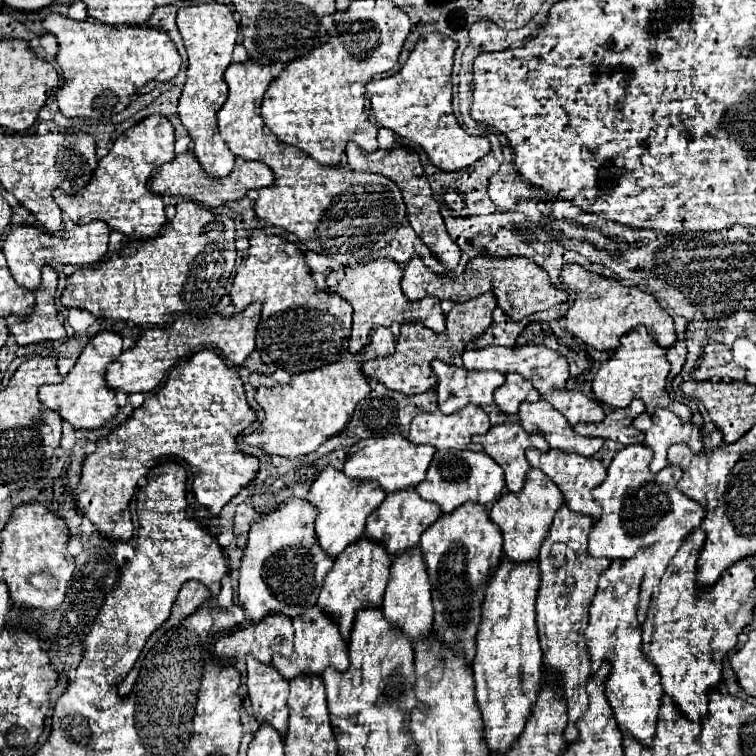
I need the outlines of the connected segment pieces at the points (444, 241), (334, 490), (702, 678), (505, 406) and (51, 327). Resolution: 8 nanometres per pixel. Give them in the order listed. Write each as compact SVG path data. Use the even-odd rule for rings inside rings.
M348 144L346 158L348 158L348 166L354 172L382 174L382 176L390 178L400 188L404 204L406 204L406 216L410 220L410 226L422 238L422 242L428 246L428 250L436 256L436 260L440 264L444 264L446 270L454 270L460 262L460 248L450 240L450 236L446 232L444 218L440 216L440 208L438 208L436 200L432 198L432 190L430 190L430 184L428 184L424 170L422 170L422 164L418 160L418 154L412 148L404 148L404 146L396 146L390 150L376 150L372 154L368 154L362 148L358 148L356 144Z
M334 468L322 470L308 492L308 502L312 502L318 508L314 526L320 548L330 558L336 558L348 544L360 540L364 536L366 518L382 504L384 498L386 498L384 492L380 492L376 484L352 484L340 470Z
M702 530L686 536L676 556L670 560L660 584L654 588L648 618L642 624L642 650L648 662L652 662L662 676L662 688L672 698L676 708L694 724L700 724L708 706L704 700L722 680L722 660L730 652L738 634L752 620L754 610L754 570L746 560L734 564L712 584L712 588L696 588L696 556L704 544Z
M506 374L506 382L494 392L494 400L504 414L516 414L522 402L526 400L536 402L538 398L540 396L532 388L532 382L516 374Z
M50 266L42 268L42 284L36 290L36 306L32 316L24 316L24 320L20 320L18 316L8 316L8 330L14 336L14 340L18 342L18 346L28 346L28 344L36 344L36 342L44 342L44 340L64 340L66 338L66 330L62 326L62 322L58 320L58 312L56 312L56 272Z

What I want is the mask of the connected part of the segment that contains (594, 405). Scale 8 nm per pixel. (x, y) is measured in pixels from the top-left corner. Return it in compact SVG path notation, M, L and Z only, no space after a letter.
M550 390L542 394L566 420L570 426L576 424L596 424L604 420L604 410L598 402L590 400L582 392L576 390Z

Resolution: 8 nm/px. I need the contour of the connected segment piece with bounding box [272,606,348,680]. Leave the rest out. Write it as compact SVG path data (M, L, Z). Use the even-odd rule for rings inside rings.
M316 606L312 608L312 612L306 612L304 616L300 616L300 620L294 620L294 630L296 630L296 634L294 634L292 656L290 658L280 658L280 656L272 658L272 666L280 672L280 676L284 676L286 680L292 680L298 674L320 676L324 672L324 668L336 668L338 672L348 670L348 648L346 648L344 640L340 640L336 622L328 620L328 616L324 616L324 612L320 612Z

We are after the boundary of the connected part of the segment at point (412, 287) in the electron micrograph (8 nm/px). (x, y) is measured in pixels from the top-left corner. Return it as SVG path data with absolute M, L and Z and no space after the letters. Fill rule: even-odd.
M412 256L404 276L402 276L402 292L408 296L408 300L422 300L424 296L436 296L438 300L452 300L452 302L466 302L474 296L480 296L482 292L492 290L496 294L498 306L504 310L504 314L512 320L522 320L534 312L548 310L556 304L562 304L568 300L568 294L562 290L556 290L544 270L536 266L528 258L494 258L494 256L476 256L466 264L466 270L456 276L438 276L426 266L422 266L422 260L418 256Z

